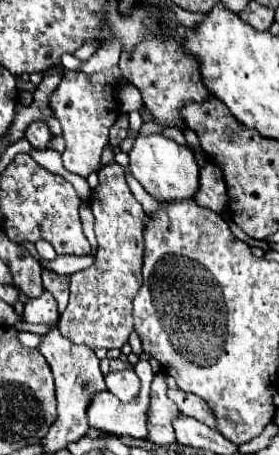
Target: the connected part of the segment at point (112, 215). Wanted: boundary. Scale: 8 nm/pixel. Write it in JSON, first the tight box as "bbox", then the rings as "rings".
{"bbox":[59,164,147,348],"rings":[[[119,164],[103,166],[99,172],[99,184],[91,192],[91,210],[95,216],[97,256],[95,264],[87,270],[70,276],[70,296],[67,308],[59,316],[59,332],[75,344],[95,348],[121,348],[133,332],[131,302],[141,286],[143,264],[143,228],[147,214],[131,194],[125,168]]]}

